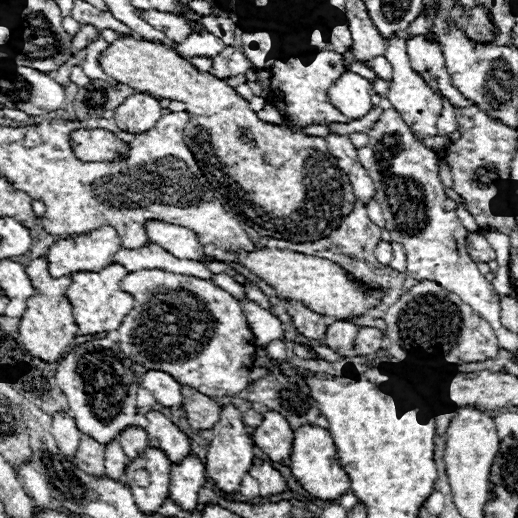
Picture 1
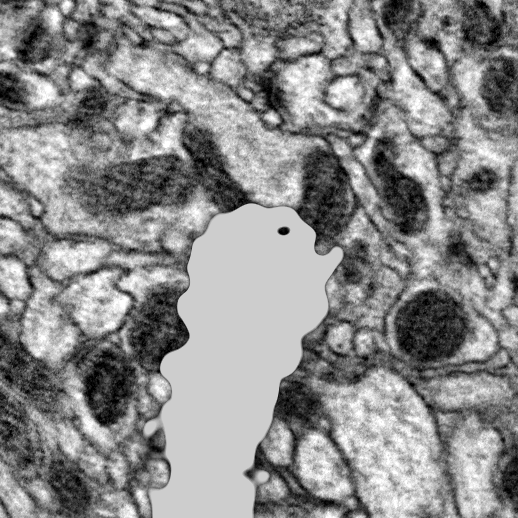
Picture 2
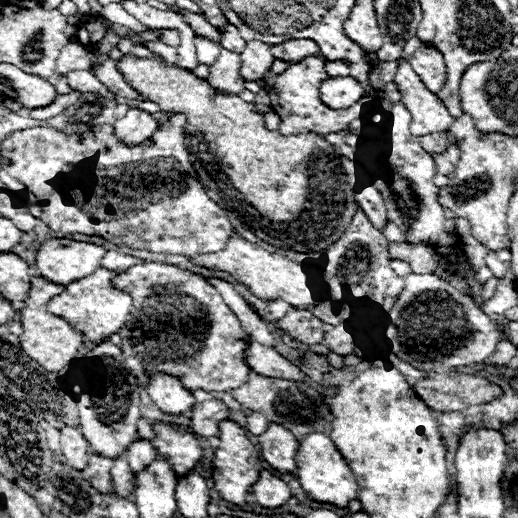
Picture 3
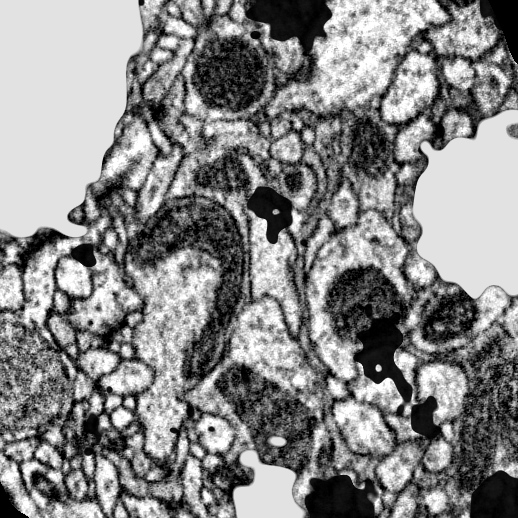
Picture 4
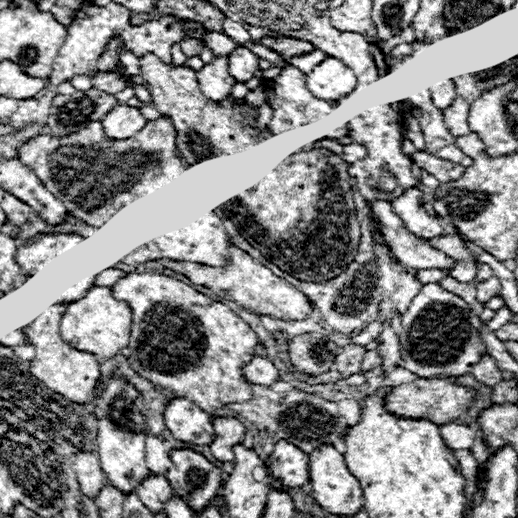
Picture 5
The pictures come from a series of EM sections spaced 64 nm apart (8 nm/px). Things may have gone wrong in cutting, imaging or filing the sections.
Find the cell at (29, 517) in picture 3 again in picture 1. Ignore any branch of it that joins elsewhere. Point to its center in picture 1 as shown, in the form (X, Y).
(19, 506)

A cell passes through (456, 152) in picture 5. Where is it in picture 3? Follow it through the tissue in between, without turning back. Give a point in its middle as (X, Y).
(437, 143)

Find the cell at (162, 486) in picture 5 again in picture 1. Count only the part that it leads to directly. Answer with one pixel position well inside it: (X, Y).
(133, 439)

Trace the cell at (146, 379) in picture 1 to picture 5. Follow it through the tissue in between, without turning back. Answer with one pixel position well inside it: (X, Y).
(183, 417)

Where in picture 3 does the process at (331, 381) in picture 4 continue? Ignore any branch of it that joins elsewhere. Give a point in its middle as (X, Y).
(113, 261)

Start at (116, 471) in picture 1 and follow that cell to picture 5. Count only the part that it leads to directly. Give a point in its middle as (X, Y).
(138, 516)

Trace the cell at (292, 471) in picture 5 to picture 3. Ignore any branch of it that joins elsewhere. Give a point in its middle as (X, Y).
(278, 446)

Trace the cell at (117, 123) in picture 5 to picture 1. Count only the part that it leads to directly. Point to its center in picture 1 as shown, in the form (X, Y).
(140, 112)

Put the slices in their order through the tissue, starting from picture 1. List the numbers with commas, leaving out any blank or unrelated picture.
1, 2, 3, 4, 5

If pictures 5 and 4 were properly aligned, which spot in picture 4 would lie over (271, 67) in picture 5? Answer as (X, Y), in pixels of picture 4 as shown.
(94, 337)

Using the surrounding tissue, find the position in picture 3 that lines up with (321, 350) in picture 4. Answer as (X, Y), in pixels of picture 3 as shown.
(149, 266)

